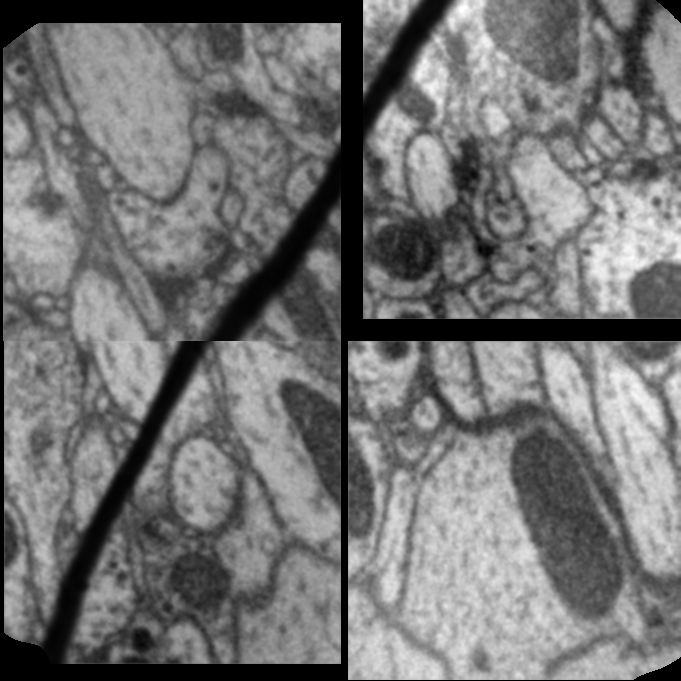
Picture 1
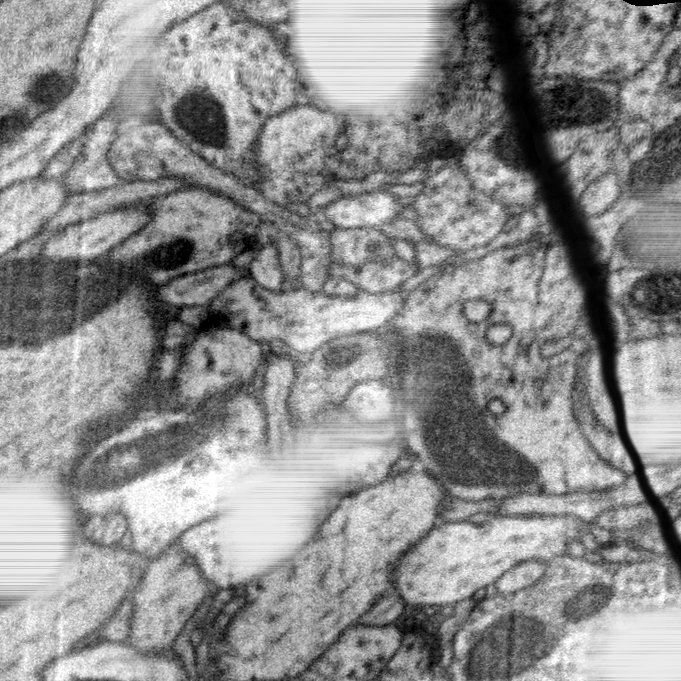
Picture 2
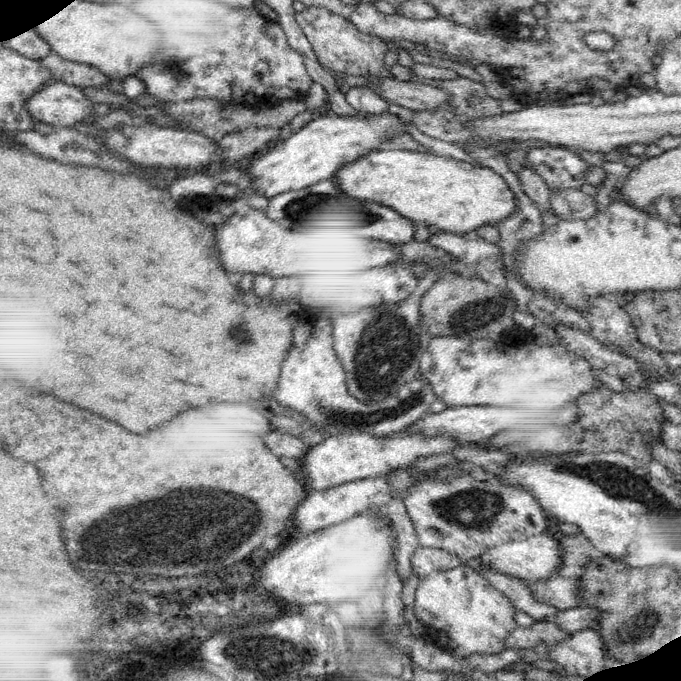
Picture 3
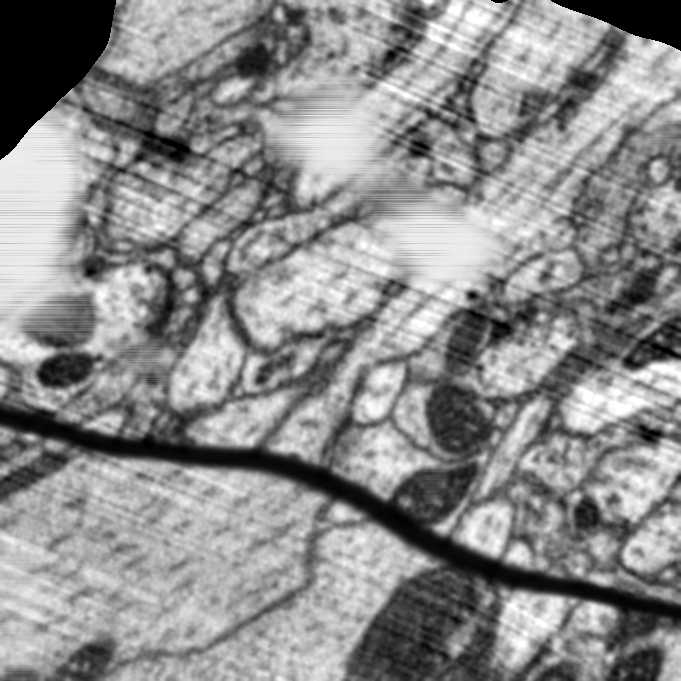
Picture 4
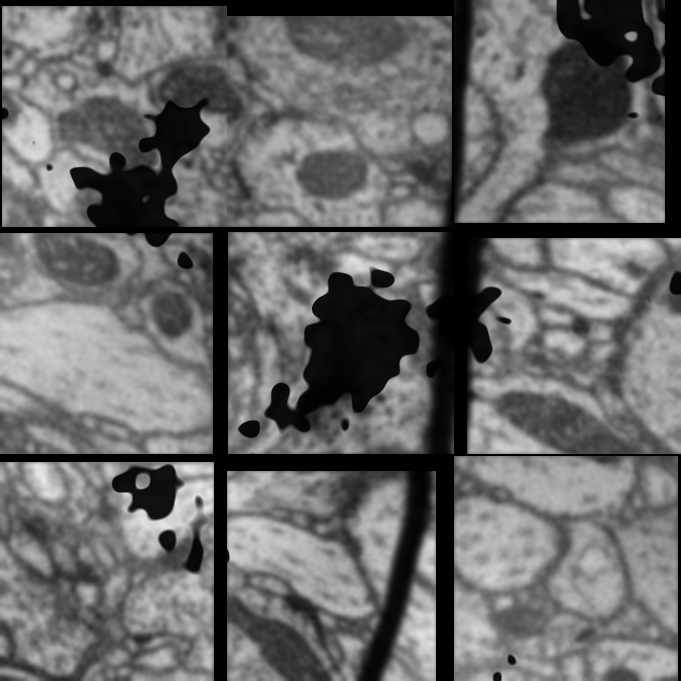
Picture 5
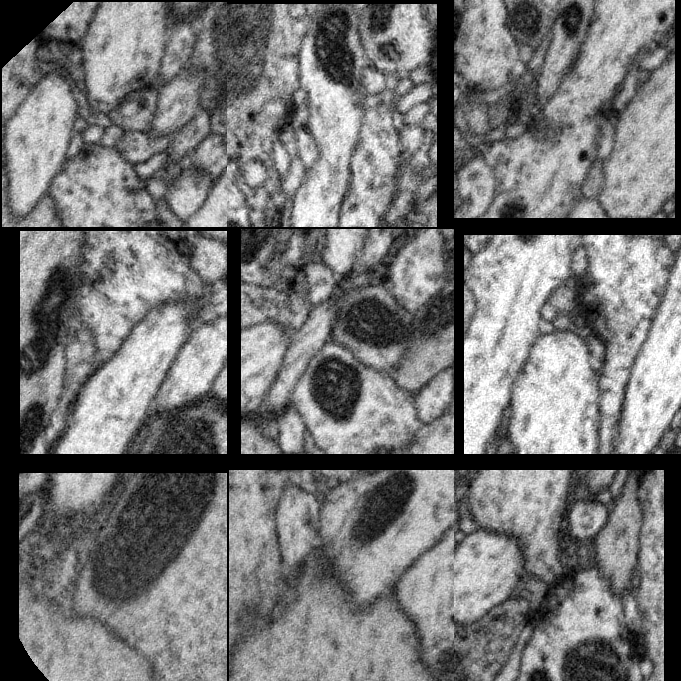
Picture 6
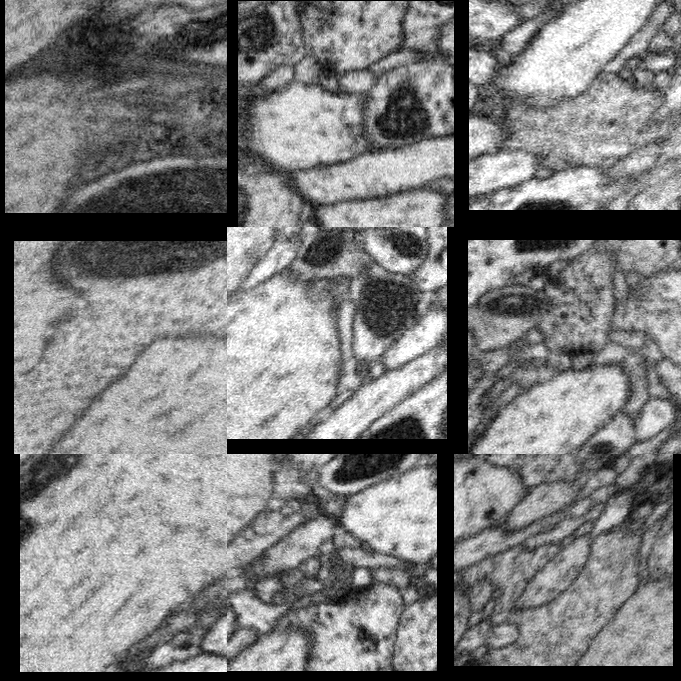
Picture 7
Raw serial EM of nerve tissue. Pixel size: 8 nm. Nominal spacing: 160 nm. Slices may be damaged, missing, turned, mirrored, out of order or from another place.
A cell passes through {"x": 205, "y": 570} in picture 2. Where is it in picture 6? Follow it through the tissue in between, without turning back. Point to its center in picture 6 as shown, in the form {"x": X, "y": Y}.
{"x": 485, "y": 568}

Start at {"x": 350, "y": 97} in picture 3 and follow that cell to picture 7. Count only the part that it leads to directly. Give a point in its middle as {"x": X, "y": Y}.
{"x": 475, "y": 549}

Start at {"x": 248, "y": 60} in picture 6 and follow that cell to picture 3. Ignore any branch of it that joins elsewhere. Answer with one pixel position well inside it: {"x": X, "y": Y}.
{"x": 644, "y": 611}

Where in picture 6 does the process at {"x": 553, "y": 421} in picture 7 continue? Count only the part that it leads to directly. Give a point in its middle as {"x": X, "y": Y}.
{"x": 521, "y": 491}

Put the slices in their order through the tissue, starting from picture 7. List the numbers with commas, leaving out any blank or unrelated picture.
7, 3, 4, 6, 1, 5, 2

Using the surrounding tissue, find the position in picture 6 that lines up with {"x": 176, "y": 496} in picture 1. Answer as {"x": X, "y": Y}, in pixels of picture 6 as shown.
{"x": 473, "y": 610}

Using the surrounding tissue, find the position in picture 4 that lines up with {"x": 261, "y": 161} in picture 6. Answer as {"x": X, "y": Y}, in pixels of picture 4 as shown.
{"x": 646, "y": 457}

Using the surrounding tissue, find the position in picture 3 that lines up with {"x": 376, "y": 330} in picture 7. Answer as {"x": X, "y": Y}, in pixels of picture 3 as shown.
{"x": 369, "y": 317}

